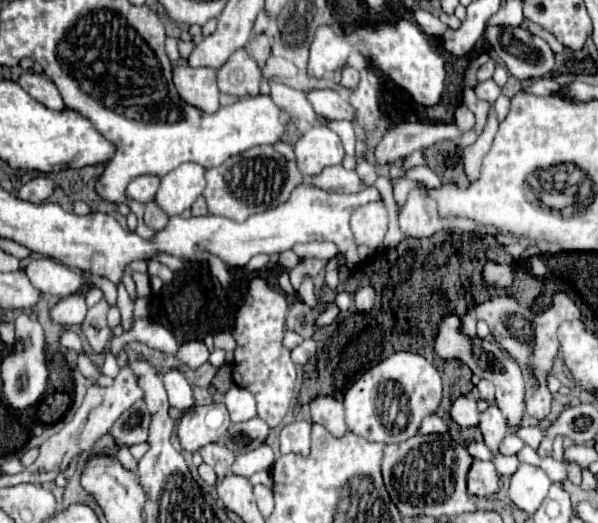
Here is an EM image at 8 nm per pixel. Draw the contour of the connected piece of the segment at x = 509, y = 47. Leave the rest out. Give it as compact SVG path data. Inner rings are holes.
M489 25L485 27L485 37L517 79L545 77L551 73L555 63L551 47L527 29Z

